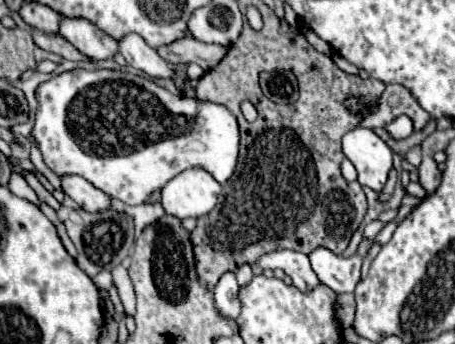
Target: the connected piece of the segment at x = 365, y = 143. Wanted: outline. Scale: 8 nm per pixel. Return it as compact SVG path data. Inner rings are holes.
M355 128L343 136L343 154L353 162L359 174L359 184L381 192L393 168L389 146L367 128Z

